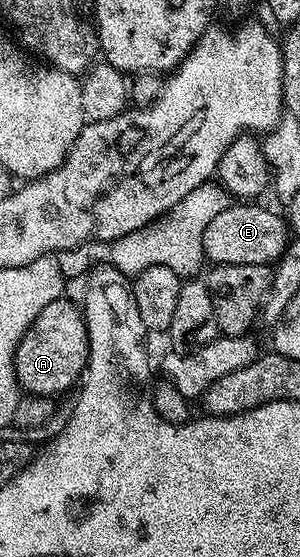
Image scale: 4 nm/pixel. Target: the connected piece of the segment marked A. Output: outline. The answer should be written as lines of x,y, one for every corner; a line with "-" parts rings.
66,297
50,301
49,305
37,314
36,320
29,325
28,331
21,337
20,344
16,347
16,379
20,388
27,395
48,397
56,397
55,395
69,390
71,386
74,388
82,380
87,370
87,354
90,348
91,345
87,341
87,322
83,319
82,310

